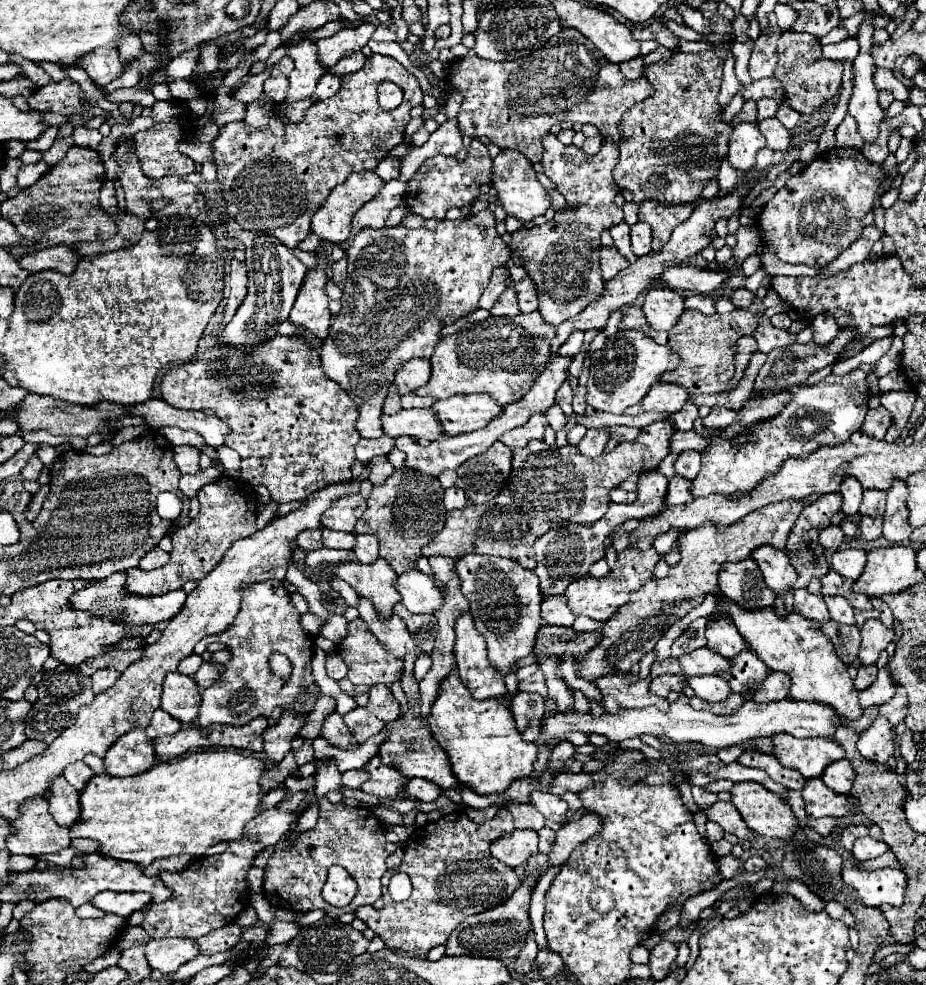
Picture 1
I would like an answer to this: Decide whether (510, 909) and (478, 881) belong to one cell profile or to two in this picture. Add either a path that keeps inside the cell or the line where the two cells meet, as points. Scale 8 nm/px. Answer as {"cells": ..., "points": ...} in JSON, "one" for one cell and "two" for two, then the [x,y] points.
{"cells":"two","points":[[453,932],[462,925],[464,919],[480,914],[485,910],[490,910],[505,902],[509,896],[512,896],[513,892],[520,886],[520,874]]}

